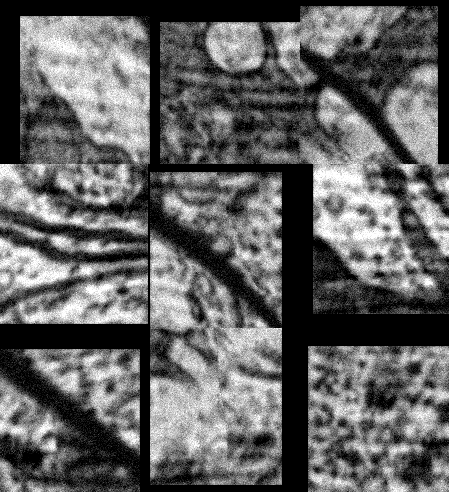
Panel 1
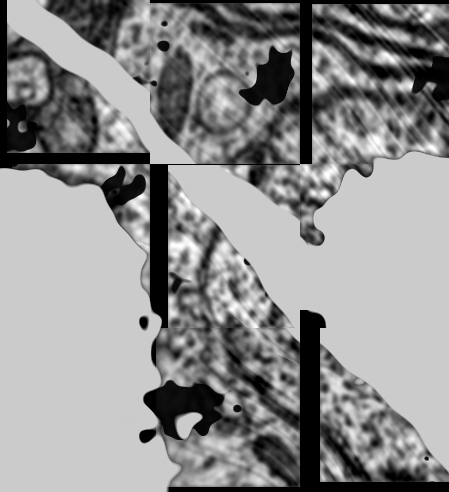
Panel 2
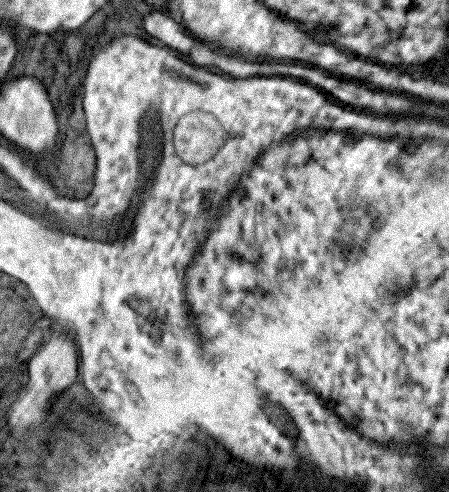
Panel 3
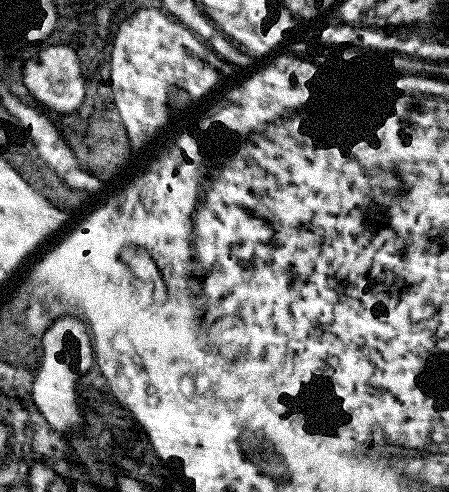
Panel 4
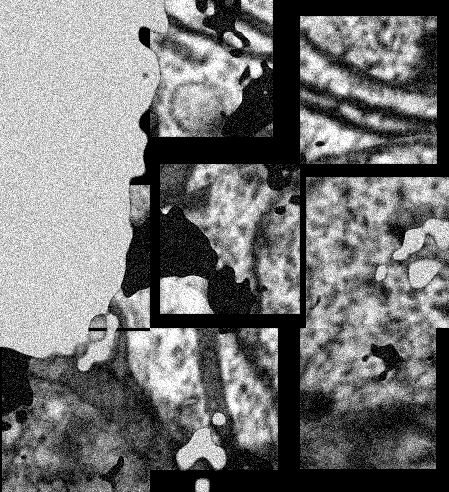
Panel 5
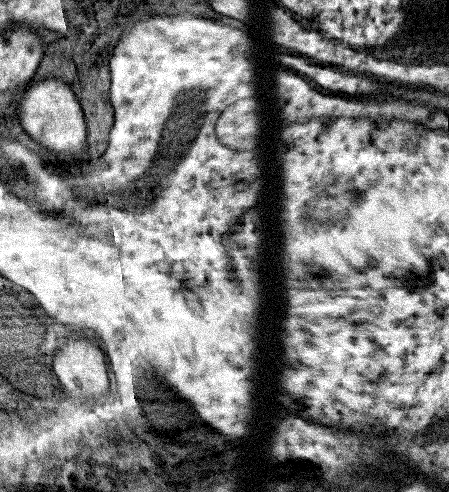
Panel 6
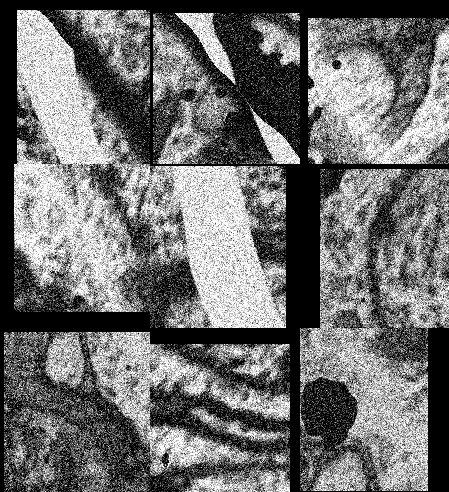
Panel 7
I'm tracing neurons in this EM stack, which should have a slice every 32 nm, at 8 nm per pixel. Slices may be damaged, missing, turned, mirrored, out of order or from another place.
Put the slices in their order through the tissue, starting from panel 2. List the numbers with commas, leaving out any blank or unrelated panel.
2, 4, 3, 6, 1, 5, 7

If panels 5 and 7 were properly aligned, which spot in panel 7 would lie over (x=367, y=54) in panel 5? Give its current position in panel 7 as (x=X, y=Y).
(x=232, y=349)

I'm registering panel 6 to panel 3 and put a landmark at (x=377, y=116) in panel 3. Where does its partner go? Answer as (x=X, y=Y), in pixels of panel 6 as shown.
(x=350, y=97)

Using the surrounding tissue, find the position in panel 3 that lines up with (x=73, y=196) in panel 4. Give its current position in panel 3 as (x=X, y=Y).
(x=58, y=218)

